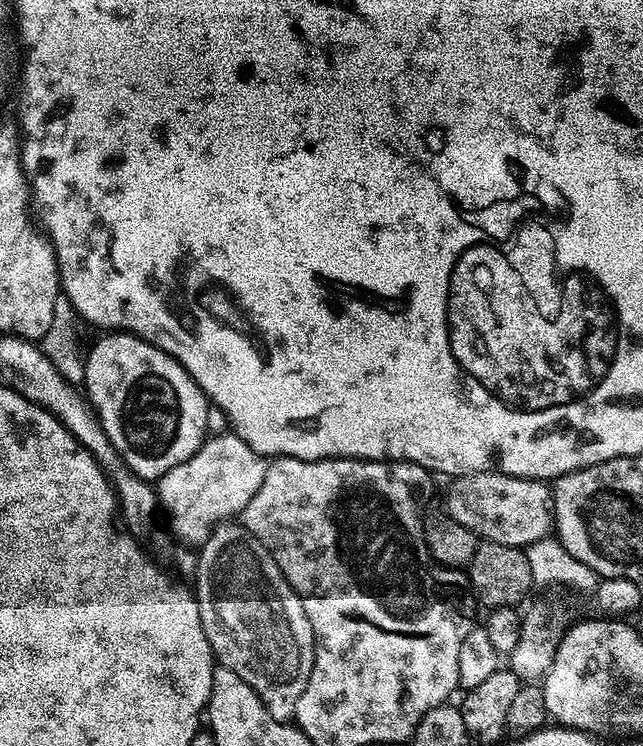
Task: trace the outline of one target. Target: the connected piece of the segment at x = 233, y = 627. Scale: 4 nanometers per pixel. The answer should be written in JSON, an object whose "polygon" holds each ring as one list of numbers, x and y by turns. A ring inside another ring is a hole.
{"polygon":[[243,523,219,524,199,552,196,580,200,585,194,588,194,595,198,600,202,630,210,642,213,657,223,667,234,670,234,674,238,674,238,678,242,678,242,682,246,682,246,686,250,686,254,694,262,698,272,717,291,721,296,715,298,698,302,698,302,690,306,690,316,653,310,618,306,618,306,610,302,610,298,594,290,582,286,582,282,570,278,570,278,562,274,562,270,550,266,550,266,546,262,546,262,542,254,538,254,534,250,534],[216,616,224,628,216,628]]}

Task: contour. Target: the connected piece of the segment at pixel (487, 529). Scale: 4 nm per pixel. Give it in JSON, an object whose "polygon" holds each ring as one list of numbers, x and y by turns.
{"polygon":[[493,470,458,476,449,484,446,511,481,541,525,549,553,531,552,489,543,480,527,480]]}

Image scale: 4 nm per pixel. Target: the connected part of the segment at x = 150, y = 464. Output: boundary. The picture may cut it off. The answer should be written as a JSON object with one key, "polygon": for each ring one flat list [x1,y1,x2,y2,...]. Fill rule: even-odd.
{"polygon":[[109,331,96,345,87,349,85,376,82,383,86,399,100,420,102,430,126,462,126,466,141,479,155,482,200,449,206,439,210,401,196,383,170,354,158,350,150,342,129,332]]}

